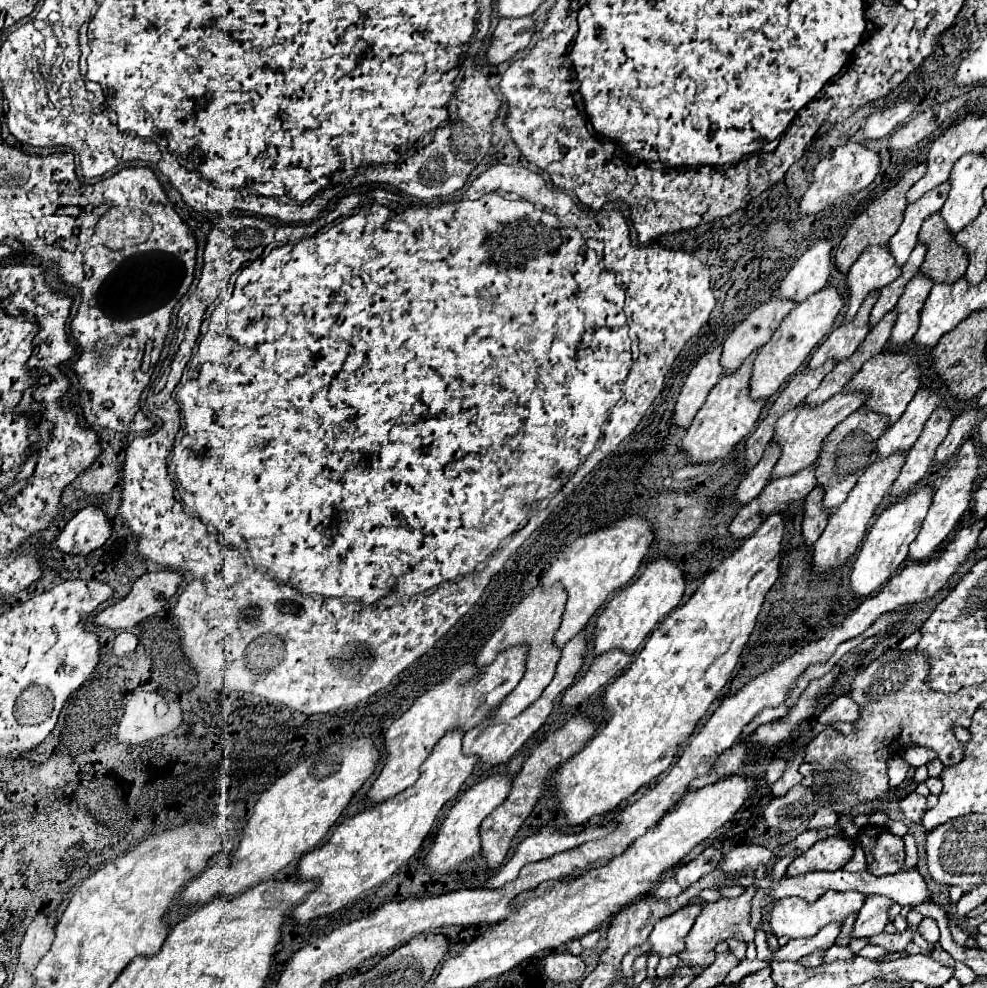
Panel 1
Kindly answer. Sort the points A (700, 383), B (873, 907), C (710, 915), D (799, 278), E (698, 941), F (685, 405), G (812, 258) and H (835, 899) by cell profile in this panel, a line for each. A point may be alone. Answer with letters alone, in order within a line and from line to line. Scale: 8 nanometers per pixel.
A F
B
C E
D G
H

